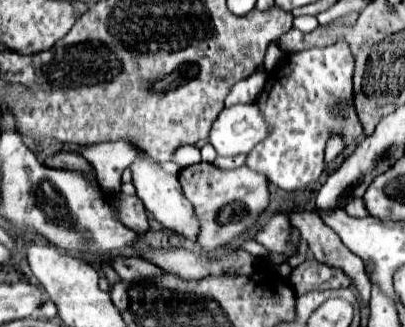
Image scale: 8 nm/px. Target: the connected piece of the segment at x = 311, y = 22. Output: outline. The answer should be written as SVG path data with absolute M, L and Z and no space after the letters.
M300 16L294 18L294 28L302 30L302 32L312 32L318 26L318 20L314 16Z

